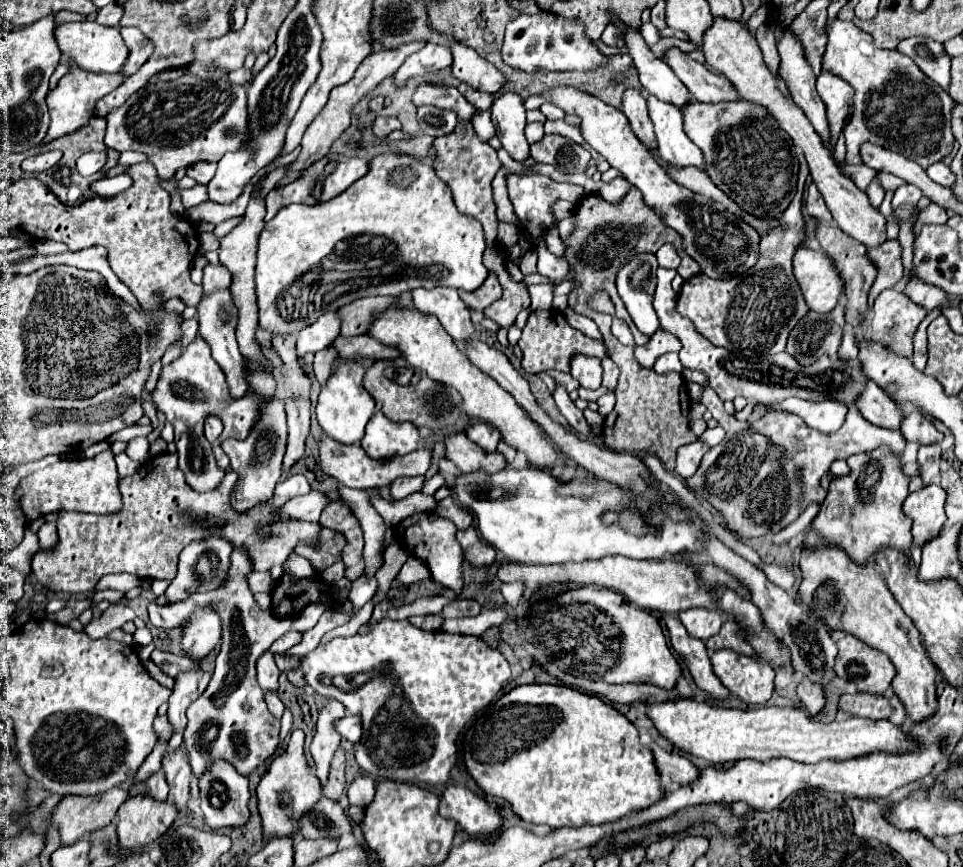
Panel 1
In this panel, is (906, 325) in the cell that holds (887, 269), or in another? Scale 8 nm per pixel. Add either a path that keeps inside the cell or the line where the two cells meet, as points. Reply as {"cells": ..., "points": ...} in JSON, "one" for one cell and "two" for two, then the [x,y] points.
{"cells":"two","points":[[870,309],[873,307],[876,297],[878,297],[878,295],[880,295],[882,291],[898,287]]}

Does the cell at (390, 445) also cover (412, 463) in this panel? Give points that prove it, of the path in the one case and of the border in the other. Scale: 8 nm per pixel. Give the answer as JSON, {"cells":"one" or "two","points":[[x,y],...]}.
{"cells":"two","points":[[361,444],[364,451],[375,460],[386,460],[395,456],[402,456],[416,451],[421,446]]}

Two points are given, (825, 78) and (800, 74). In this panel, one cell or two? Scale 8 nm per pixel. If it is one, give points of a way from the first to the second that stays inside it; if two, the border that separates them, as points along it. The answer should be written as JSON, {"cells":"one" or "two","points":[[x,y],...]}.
{"cells":"two","points":[[817,76],[815,86],[818,95],[822,98],[822,101],[825,105],[826,117],[828,118],[830,132],[830,148]]}

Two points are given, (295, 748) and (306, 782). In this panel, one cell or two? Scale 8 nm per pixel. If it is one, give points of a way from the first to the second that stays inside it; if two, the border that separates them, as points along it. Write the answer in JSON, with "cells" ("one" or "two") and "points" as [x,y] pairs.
{"cells":"one","points":[[298,765]]}

